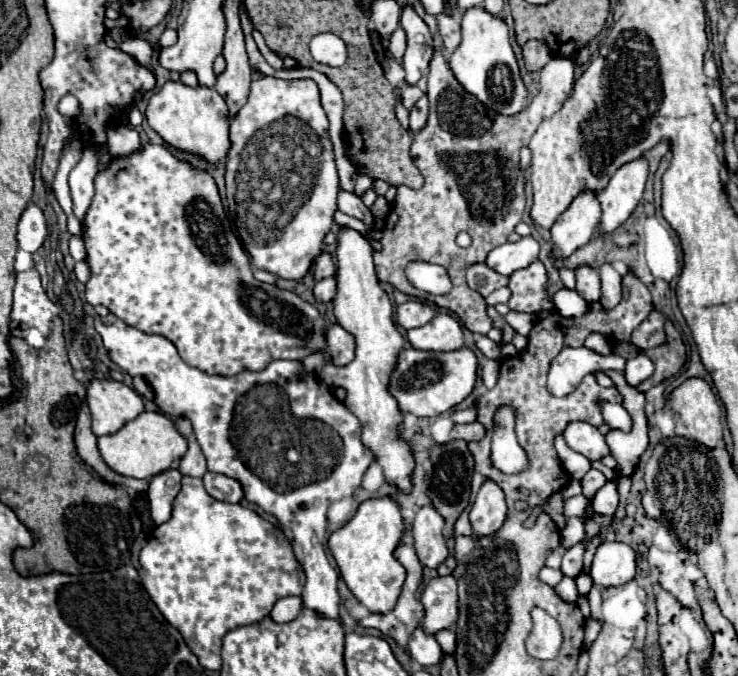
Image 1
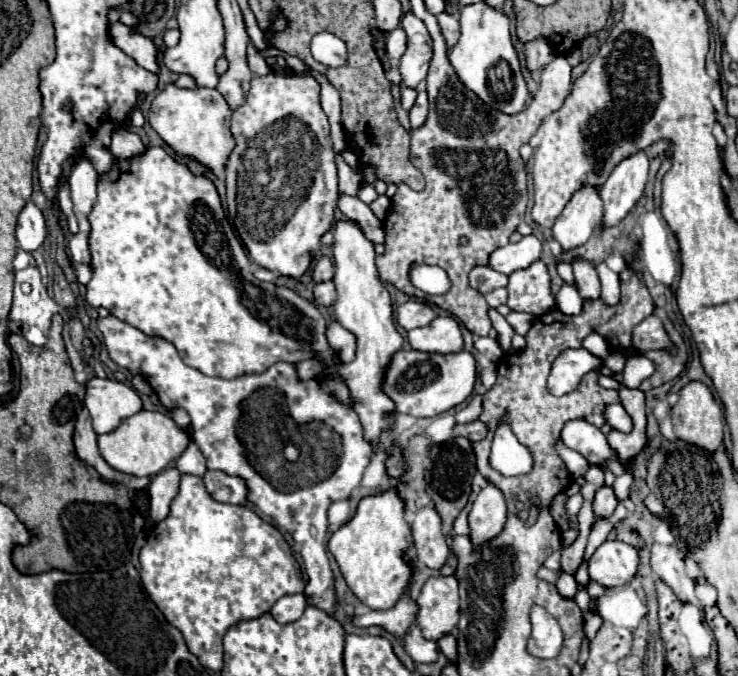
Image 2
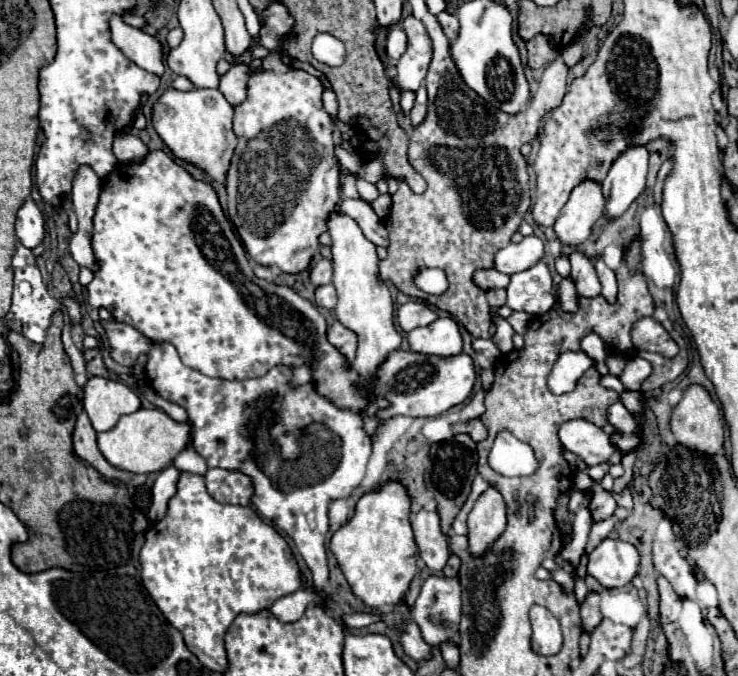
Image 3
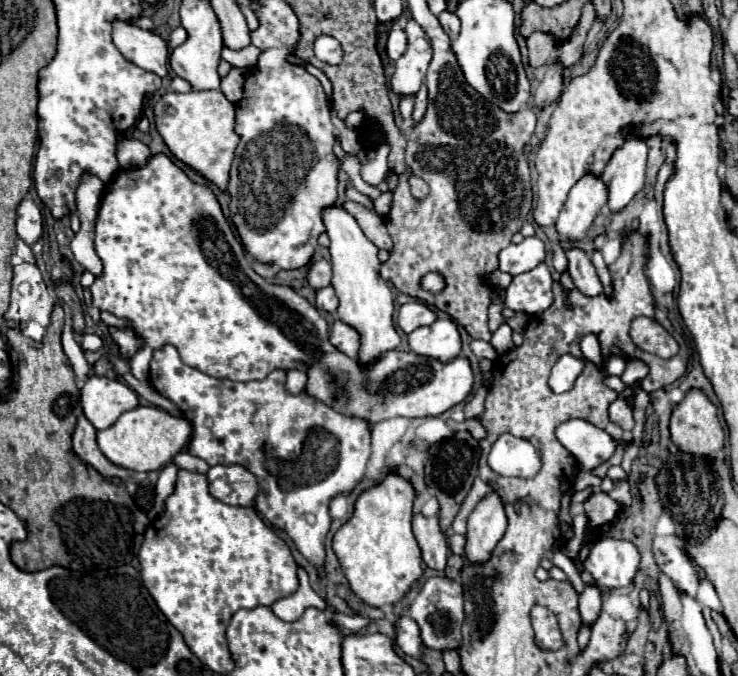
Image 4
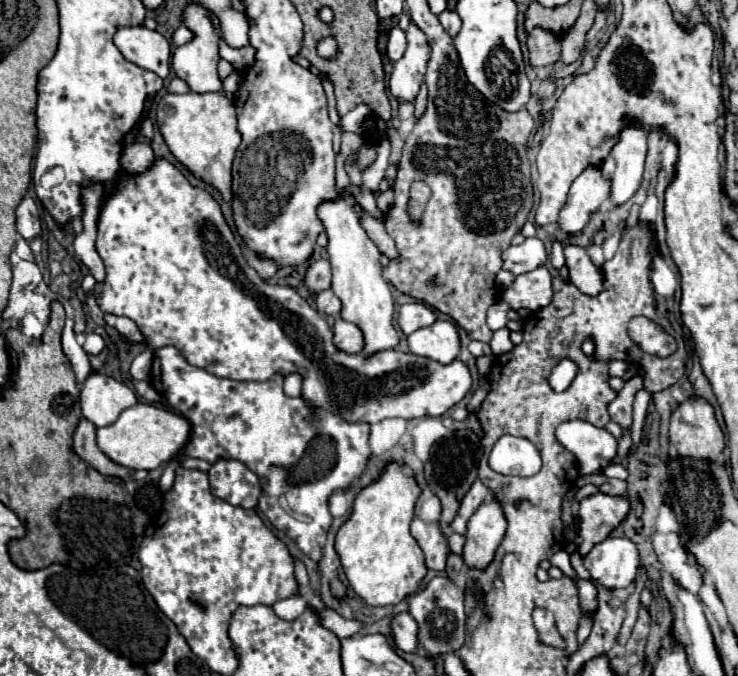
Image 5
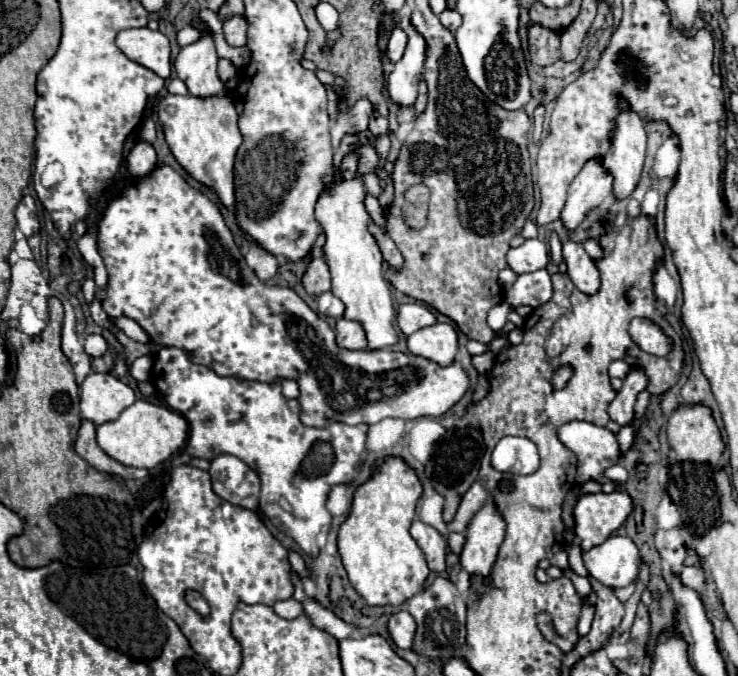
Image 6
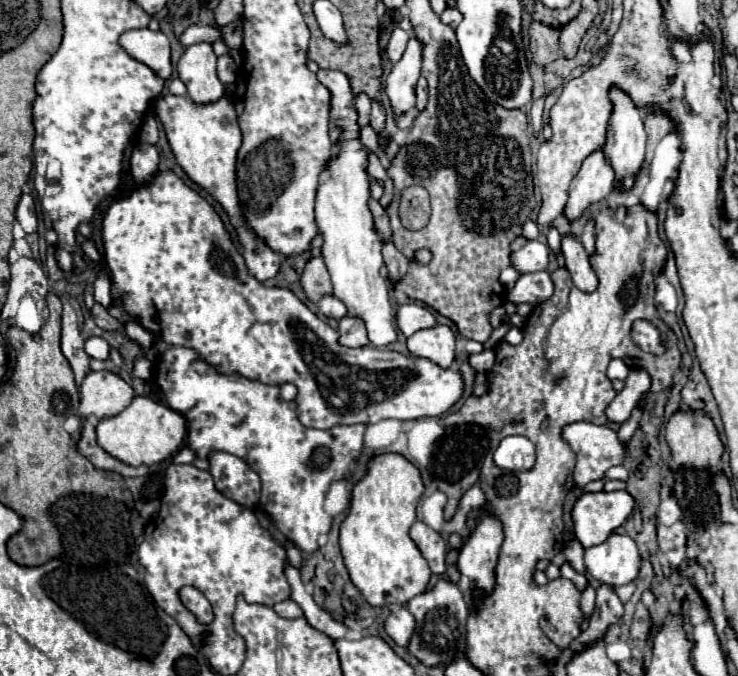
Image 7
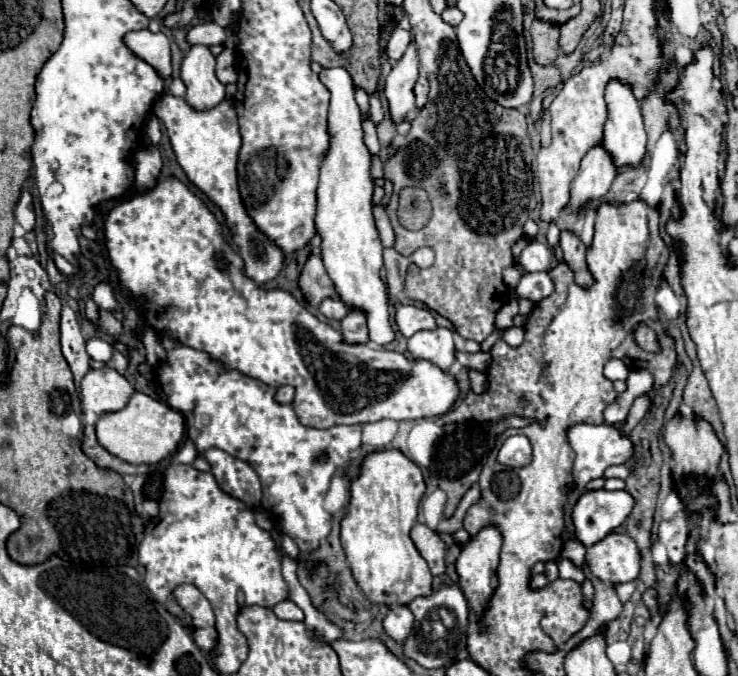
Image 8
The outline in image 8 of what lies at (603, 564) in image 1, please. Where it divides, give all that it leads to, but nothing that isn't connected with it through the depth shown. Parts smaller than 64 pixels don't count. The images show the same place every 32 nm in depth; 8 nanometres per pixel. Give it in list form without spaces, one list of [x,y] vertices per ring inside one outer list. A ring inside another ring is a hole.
[[[610,532],[604,540],[588,548],[586,562],[602,582],[622,584],[636,580],[640,572],[640,550],[628,534]]]

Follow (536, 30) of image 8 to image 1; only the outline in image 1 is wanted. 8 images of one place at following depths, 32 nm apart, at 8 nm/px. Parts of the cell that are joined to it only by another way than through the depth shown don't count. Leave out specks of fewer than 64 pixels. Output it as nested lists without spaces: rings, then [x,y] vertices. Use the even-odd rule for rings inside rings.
[[[530,40],[524,44],[524,64],[528,72],[542,70],[544,64],[548,64],[548,60],[552,60],[548,44],[544,44],[542,40]]]

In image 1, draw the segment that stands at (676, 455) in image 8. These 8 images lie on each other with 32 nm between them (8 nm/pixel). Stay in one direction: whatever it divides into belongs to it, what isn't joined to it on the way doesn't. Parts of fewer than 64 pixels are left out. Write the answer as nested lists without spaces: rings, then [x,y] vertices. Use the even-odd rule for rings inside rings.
[[[690,378],[680,388],[676,388],[672,396],[674,396],[674,402],[670,406],[670,412],[676,424],[676,434],[688,440],[696,440],[698,444],[704,444],[706,448],[716,448],[718,442],[722,440],[722,420],[720,420],[722,410],[708,382],[700,378]]]

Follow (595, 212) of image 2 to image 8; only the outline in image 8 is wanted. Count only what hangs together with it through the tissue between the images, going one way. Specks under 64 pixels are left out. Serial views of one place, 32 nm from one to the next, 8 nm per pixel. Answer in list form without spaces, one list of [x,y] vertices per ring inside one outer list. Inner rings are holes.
[[[602,144],[592,146],[586,152],[580,170],[572,182],[572,196],[568,206],[572,210],[580,210],[590,200],[602,198],[608,192],[614,176],[616,166],[612,164],[612,156],[608,156],[608,150]]]

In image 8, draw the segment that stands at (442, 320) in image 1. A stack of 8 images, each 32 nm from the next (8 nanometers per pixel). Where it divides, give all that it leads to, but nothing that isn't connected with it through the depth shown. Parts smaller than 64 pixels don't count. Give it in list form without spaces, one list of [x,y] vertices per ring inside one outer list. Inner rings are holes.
[[[434,328],[434,330],[416,332],[408,340],[408,352],[412,354],[412,358],[428,360],[446,372],[456,362],[454,334],[448,328]]]

